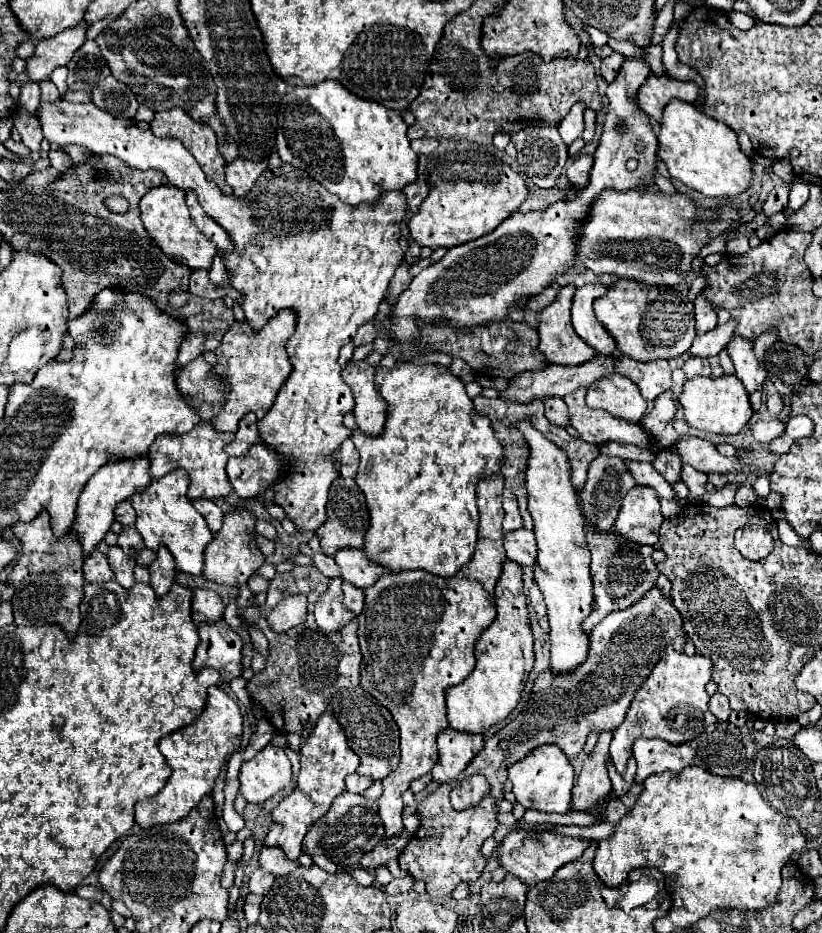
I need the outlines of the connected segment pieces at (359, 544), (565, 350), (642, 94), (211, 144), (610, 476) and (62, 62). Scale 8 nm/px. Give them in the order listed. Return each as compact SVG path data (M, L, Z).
M337 478L329 488L329 502L327 502L327 520L321 528L317 528L317 536L321 538L321 550L327 556L335 556L335 552L343 548L359 548L363 550L365 534L369 528L369 510L365 504L365 496L359 490L357 482L351 478Z
M563 286L557 292L557 300L549 304L541 312L541 322L539 322L539 352L547 358L547 364L559 364L559 366L579 366L595 358L595 350L585 344L573 330L571 326L571 298L575 294L573 286Z
M653 74L651 78L647 78L647 84L643 84L637 90L637 104L647 116L661 122L661 112L671 98L695 102L697 96L699 96L699 86L695 82L681 82L677 78L673 78L671 82L671 76L667 74L661 76Z
M171 108L165 112L157 112L151 122L151 132L155 136L175 136L183 142L183 146L195 156L205 176L215 182L223 194L231 194L233 190L227 186L223 168L225 160L217 150L215 132L197 120L191 120L183 108Z
M597 456L589 466L589 478L587 478L587 484L581 492L581 504L583 504L585 520L589 524L597 526L599 530L611 528L615 524L615 518L617 518L623 496L635 486L637 484L635 484L635 478L631 476L631 470L627 468L627 460Z
M81 22L75 28L67 28L67 32L59 32L59 36L51 36L47 40L39 40L35 48L35 56L27 60L27 72L33 82L47 78L55 68L67 66L77 48L87 40L89 26Z

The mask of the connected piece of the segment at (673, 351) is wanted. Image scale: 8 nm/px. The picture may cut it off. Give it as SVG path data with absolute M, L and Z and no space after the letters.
M619 278L607 286L605 296L593 302L597 320L615 338L617 348L639 362L651 362L659 358L675 358L687 352L695 340L695 310L685 292L673 286L645 284L635 278Z

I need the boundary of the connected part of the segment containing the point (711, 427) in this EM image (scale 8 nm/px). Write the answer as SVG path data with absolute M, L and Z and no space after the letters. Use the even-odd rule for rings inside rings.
M695 376L683 384L679 404L683 406L685 422L689 426L715 434L737 434L753 416L753 406L749 402L743 384L739 384L737 376L719 376L719 378Z

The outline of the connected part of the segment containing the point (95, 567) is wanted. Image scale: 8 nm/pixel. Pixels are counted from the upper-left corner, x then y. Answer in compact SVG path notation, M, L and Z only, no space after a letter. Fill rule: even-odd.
M93 550L87 558L85 558L85 566L83 566L83 572L85 572L85 580L87 582L107 582L113 578L113 572L109 568L109 562L107 562L107 556L101 554L99 550Z

